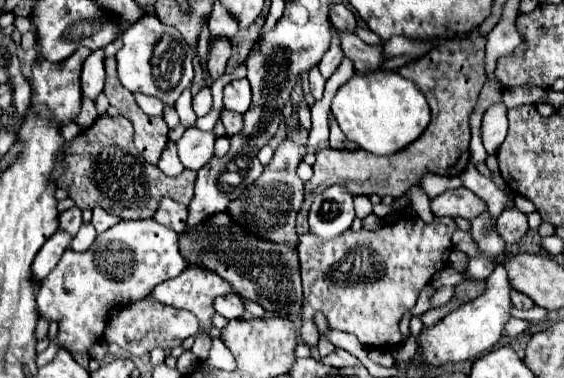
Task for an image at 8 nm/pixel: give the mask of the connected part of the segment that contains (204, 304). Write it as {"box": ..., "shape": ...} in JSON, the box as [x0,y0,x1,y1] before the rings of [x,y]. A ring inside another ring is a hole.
{"box":[150,266,234,360],"shape":[[[188,266],[180,276],[172,278],[172,280],[166,280],[162,284],[158,284],[150,298],[154,298],[156,302],[160,304],[166,304],[166,306],[174,306],[174,308],[184,308],[188,312],[192,312],[198,322],[200,322],[200,332],[194,340],[194,346],[192,346],[192,352],[204,360],[206,358],[206,352],[210,350],[210,344],[212,344],[212,338],[204,332],[206,328],[212,326],[212,316],[216,314],[216,310],[212,310],[212,304],[214,304],[214,298],[218,296],[226,296],[226,294],[234,294],[234,288],[230,282],[224,282],[220,276],[216,276],[216,272],[210,272],[210,270],[200,270],[200,268],[192,268]]]}

